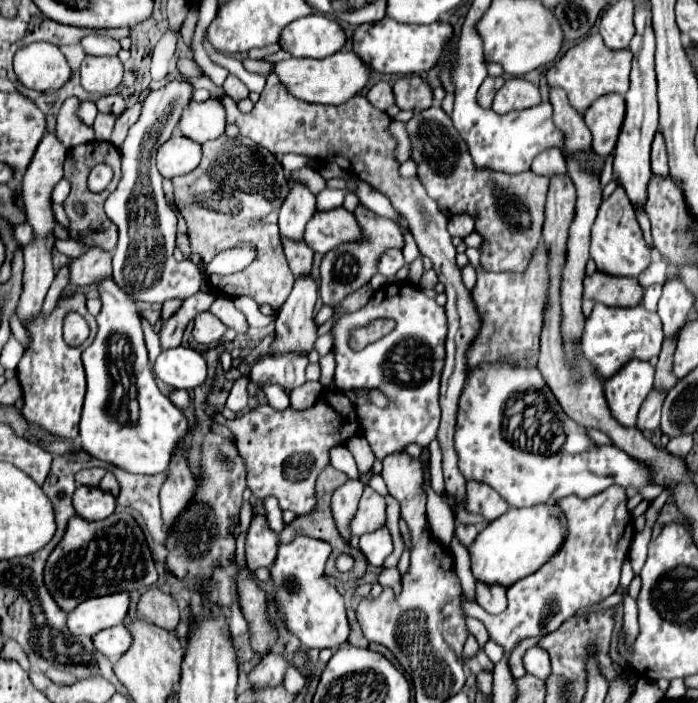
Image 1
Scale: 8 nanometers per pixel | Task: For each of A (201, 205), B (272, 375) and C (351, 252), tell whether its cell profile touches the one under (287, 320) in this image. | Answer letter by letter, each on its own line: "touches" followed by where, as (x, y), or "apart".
A: touches (287, 296)
B: touches (287, 352)
C: touches (318, 291)

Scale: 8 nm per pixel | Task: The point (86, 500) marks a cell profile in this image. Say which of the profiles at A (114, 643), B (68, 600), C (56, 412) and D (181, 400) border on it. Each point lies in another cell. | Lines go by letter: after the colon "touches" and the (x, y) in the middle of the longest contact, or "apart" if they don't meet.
A: apart
B: touches (94, 520)
C: apart
D: apart

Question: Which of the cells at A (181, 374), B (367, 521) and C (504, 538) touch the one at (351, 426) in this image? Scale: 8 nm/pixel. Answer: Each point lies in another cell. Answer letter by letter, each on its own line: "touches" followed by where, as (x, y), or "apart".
A: apart
B: apart
C: apart

